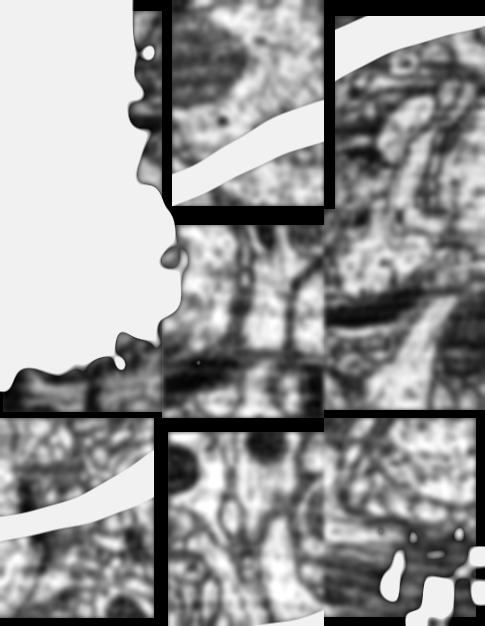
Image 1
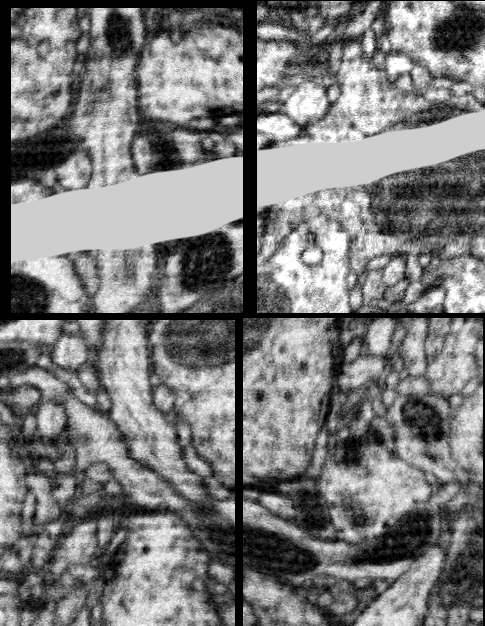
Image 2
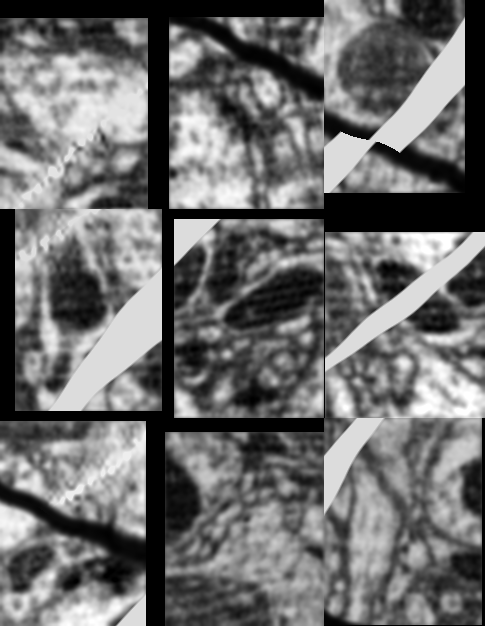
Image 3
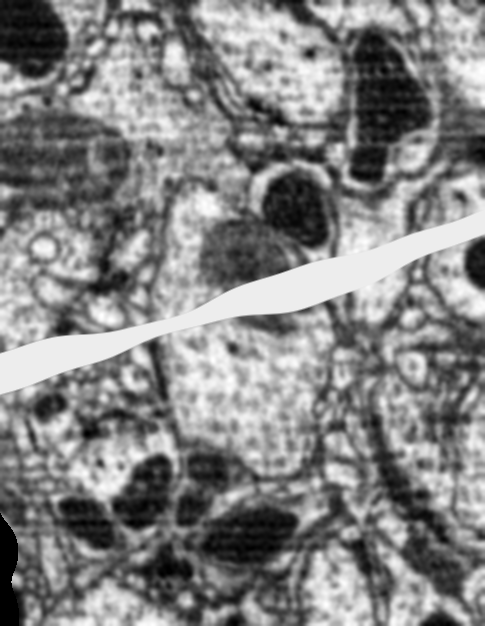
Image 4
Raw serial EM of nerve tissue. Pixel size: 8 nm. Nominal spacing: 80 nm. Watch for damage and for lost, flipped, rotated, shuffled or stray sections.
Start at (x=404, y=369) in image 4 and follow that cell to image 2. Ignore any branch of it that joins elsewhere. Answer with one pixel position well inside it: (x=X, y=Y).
(x=50, y=417)

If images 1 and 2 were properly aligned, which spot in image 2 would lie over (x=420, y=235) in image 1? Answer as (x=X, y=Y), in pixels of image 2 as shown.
(x=413, y=476)

